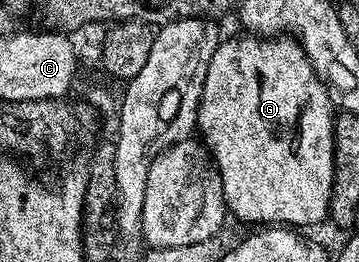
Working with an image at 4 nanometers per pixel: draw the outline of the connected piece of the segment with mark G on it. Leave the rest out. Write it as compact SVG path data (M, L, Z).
M246 36L250 38L230 38L219 41L216 52L208 64L208 72L202 85L202 99L198 105L197 133L211 158L222 181L222 191L226 209L242 222L260 222L256 224L285 224L290 228L314 226L317 222L326 222L330 212L330 197L334 191L334 119L336 106L331 91L312 68L310 58L302 43L293 36Z

